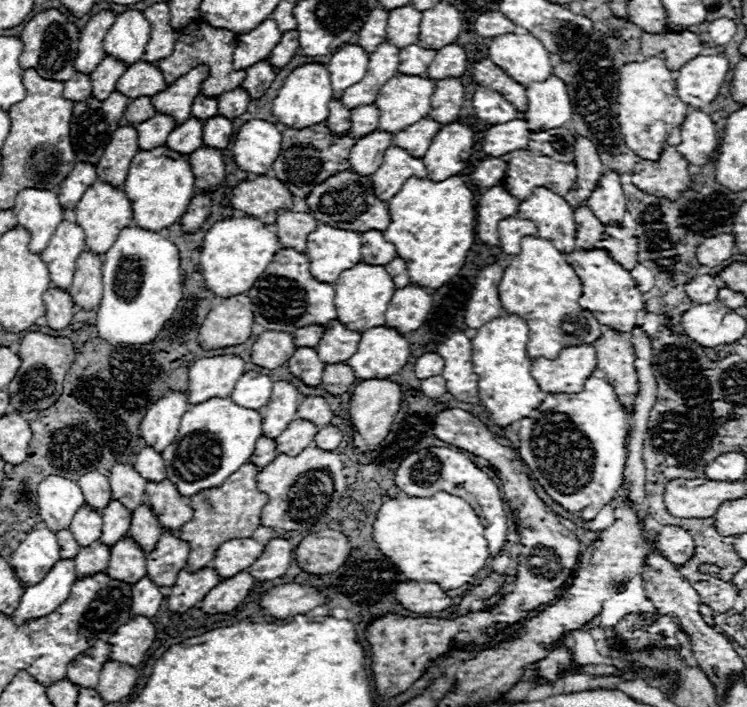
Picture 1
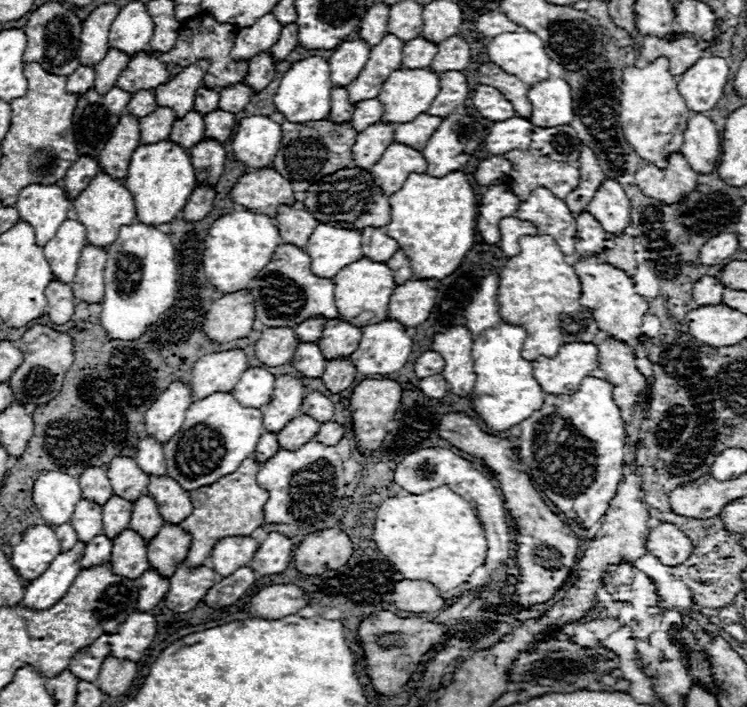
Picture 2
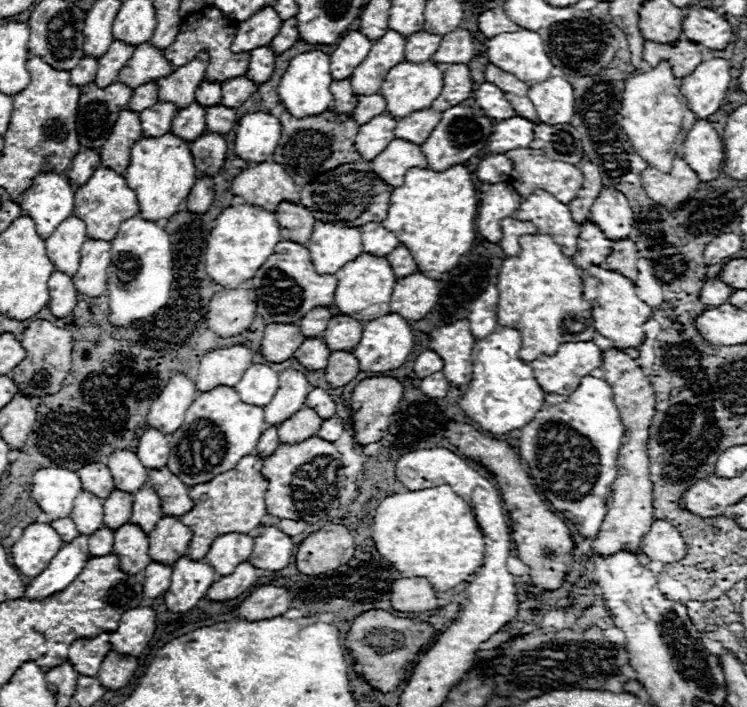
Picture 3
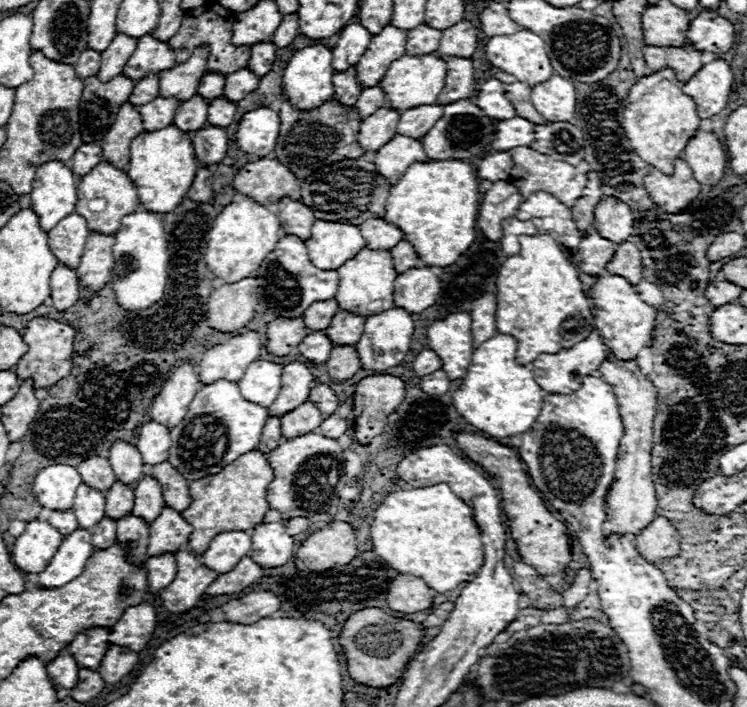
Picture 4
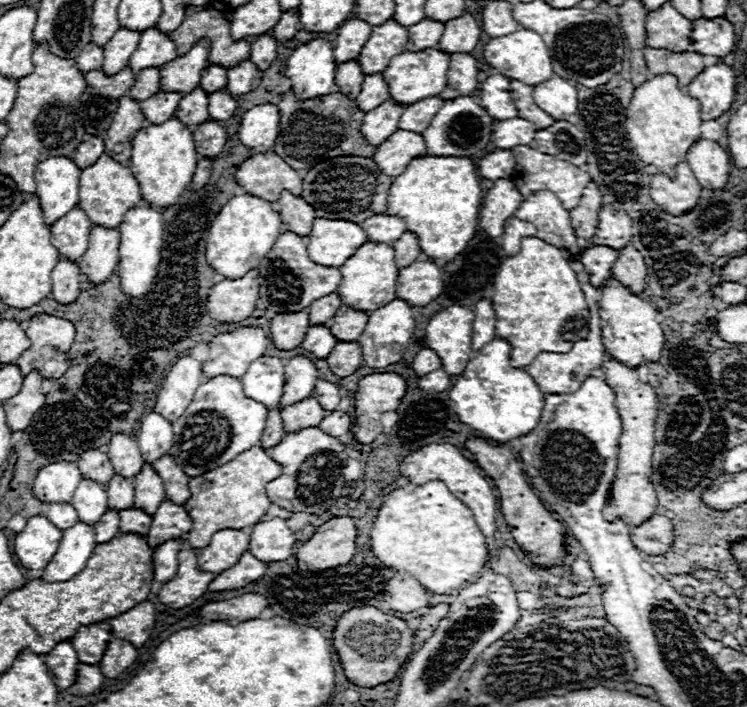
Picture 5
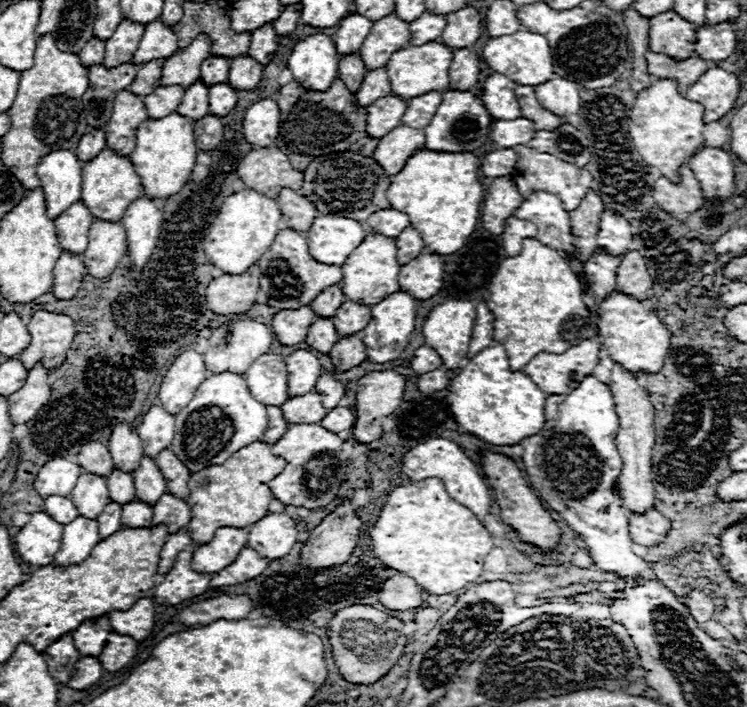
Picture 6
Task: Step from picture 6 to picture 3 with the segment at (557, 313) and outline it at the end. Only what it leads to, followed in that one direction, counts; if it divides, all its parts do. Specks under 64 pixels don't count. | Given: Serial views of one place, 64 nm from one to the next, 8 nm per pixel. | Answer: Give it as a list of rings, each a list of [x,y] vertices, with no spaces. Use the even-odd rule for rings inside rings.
[[[548,234],[520,236],[520,254],[504,260],[498,274],[498,324],[520,328],[524,340],[522,360],[536,360],[540,354],[552,356],[568,340],[590,340],[594,336],[592,308],[582,300],[582,278],[578,268],[562,254]]]

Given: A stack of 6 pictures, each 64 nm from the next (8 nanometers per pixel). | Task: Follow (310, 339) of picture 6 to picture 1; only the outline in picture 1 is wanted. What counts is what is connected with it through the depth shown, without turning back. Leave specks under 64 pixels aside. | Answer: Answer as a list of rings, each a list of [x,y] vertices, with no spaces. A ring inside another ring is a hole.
[[[298,348],[288,360],[288,370],[294,378],[302,380],[306,386],[318,386],[322,382],[324,362],[318,358],[316,348]]]

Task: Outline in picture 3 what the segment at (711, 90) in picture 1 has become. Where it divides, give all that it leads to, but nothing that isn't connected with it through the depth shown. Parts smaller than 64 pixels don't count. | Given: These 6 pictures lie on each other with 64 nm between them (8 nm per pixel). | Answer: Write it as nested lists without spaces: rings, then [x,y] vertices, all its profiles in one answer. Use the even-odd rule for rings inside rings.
[[[712,58],[700,62],[692,70],[692,74],[680,80],[680,92],[686,96],[688,108],[698,118],[706,118],[722,106],[728,84],[730,84],[728,60]]]

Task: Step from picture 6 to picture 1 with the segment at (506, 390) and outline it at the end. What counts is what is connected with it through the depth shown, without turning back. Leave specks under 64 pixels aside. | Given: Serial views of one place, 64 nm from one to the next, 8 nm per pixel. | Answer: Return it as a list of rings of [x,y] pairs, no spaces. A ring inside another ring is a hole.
[[[502,314],[484,326],[480,326],[472,336],[472,358],[474,372],[478,374],[480,400],[498,426],[508,426],[510,422],[528,416],[536,404],[546,396],[534,378],[530,376],[532,360],[526,354],[528,344],[528,324],[516,314]]]

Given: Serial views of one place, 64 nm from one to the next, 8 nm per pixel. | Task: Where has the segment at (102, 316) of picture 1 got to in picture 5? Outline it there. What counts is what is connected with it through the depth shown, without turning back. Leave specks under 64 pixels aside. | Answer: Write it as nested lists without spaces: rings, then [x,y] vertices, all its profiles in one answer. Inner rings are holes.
[[[142,204],[138,208],[132,208],[124,214],[120,230],[120,246],[118,246],[118,276],[120,276],[120,288],[128,298],[146,298],[150,292],[154,292],[154,286],[160,282],[160,262],[162,262],[162,246],[164,246],[164,220],[162,212],[158,208],[152,208],[148,204]]]

